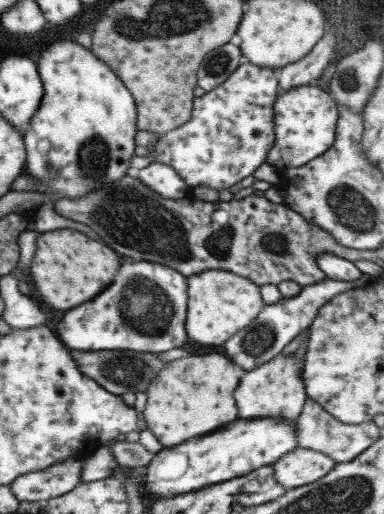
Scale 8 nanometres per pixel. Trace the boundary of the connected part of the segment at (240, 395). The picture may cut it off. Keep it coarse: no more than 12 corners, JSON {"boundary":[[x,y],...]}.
{"boundary":[[296,356],[247,370],[233,398],[243,420],[298,419],[307,398]]}

